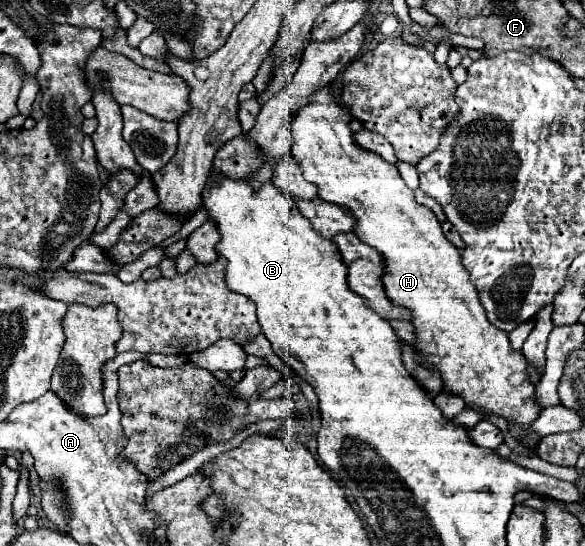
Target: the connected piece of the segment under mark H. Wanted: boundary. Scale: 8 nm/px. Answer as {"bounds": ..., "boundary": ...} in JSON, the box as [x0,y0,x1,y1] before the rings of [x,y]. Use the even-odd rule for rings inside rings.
{"bounds":[291,85,541,447],"boundary":[[[331,85],[315,89],[309,95],[309,103],[299,107],[297,115],[293,117],[295,145],[291,153],[301,165],[303,177],[319,187],[319,197],[323,201],[347,207],[357,219],[355,235],[363,243],[375,247],[385,257],[385,291],[395,305],[413,311],[413,327],[417,329],[417,341],[413,345],[419,353],[427,355],[425,363],[429,363],[441,373],[445,381],[443,387],[451,393],[461,395],[467,407],[475,411],[485,409],[489,413],[515,421],[527,433],[521,443],[535,447],[541,437],[531,429],[531,423],[537,419],[541,409],[535,403],[535,385],[529,381],[525,356],[511,349],[505,331],[499,331],[487,321],[475,285],[469,281],[469,273],[461,265],[461,255],[457,247],[449,243],[443,235],[441,223],[437,221],[433,211],[415,201],[413,191],[405,185],[403,177],[391,163],[387,163],[381,155],[367,151],[355,143],[353,131],[349,127],[351,121],[351,113],[335,103]]]}

